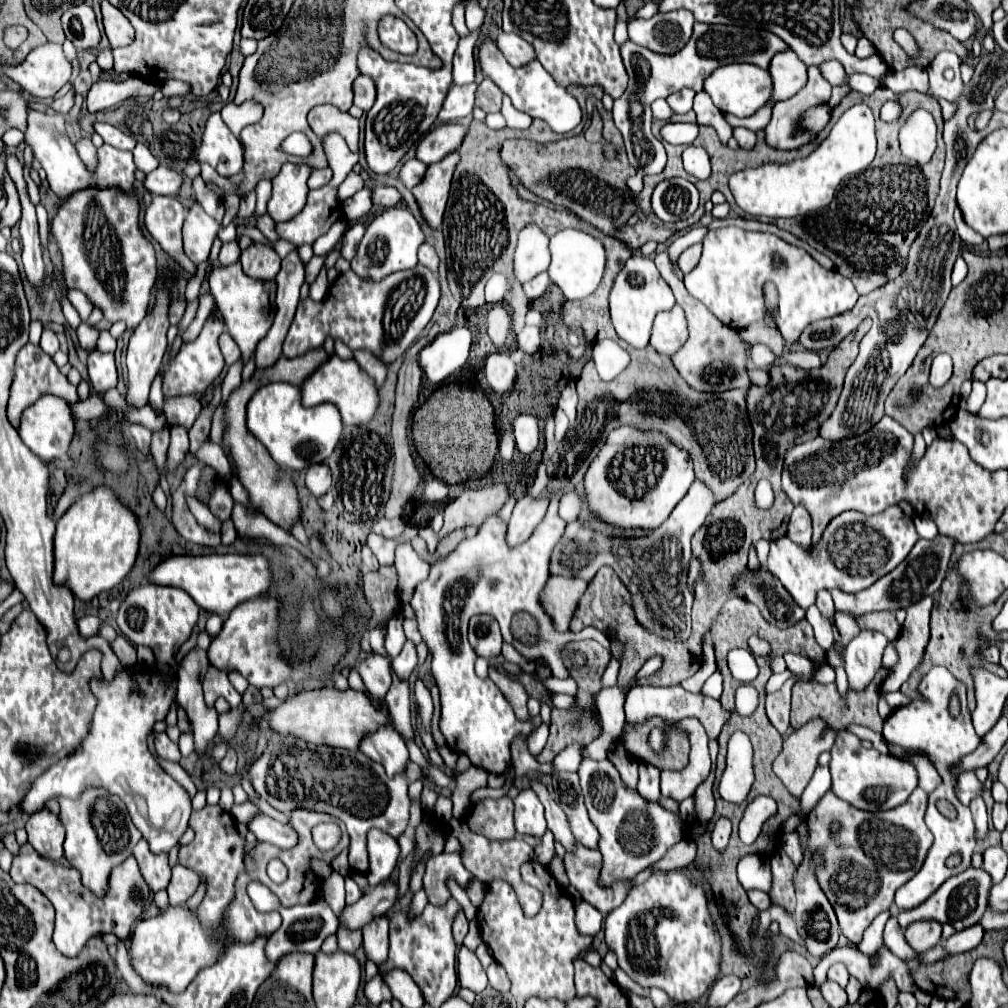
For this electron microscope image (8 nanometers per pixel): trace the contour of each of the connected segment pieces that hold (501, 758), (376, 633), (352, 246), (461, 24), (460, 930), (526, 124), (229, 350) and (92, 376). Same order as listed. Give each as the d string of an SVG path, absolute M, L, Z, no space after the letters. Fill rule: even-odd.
M561 493L551 497L549 511L539 523L539 529L535 529L535 533L519 547L507 547L507 521L503 521L497 513L489 515L475 537L461 541L455 551L431 565L429 577L415 587L411 597L411 609L415 611L423 641L429 645L433 655L433 677L441 691L441 733L455 753L469 755L475 767L497 775L511 767L509 745L515 735L528 736L542 719L537 715L525 722L517 721L501 691L495 691L495 687L483 687L483 679L477 679L475 675L477 655L467 641L465 629L473 615L493 615L501 625L503 640L513 645L527 661L543 661L551 669L552 676L561 679L569 677L561 651L567 647L567 643L579 641L581 637L573 635L571 631L559 633L541 603L541 593L551 577L551 551L565 531L565 521L557 513L559 499ZM517 611L527 611L539 621L543 645L525 647L523 643L511 639L509 623Z
M383 625L373 627L373 629L369 629L369 643L371 643L373 653L383 655L383 657L387 657L389 661L393 661L393 657L391 657L391 655L387 653L387 649L385 649L385 635L387 635L387 627L383 627Z
M355 223L351 225L345 235L343 235L343 243L341 243L341 257L345 261L351 261L355 257L355 251L363 239L363 233L365 233L365 227L361 223Z
M457 5L457 7L455 7L455 11L453 11L453 27L455 27L455 31L459 33L459 37L469 35L469 29L465 27L465 19L463 19L463 7L461 7L461 5Z
M463 909L455 915L455 921L453 921L453 937L455 937L455 943L461 947L463 945L463 939L467 935L467 917L463 913Z
M503 97L503 111L501 113L503 113L505 121L507 121L507 127L511 127L511 129L529 129L531 127L533 119L527 117L525 113L517 111L507 97Z
M223 333L223 335L219 337L219 345L221 345L221 351L223 351L223 357L225 357L225 363L227 363L227 365L233 365L235 361L239 361L241 351L239 351L237 343L229 337L229 333Z
M91 351L89 353L89 381L91 387L95 389L95 393L103 395L109 389L117 387L117 365L115 365L115 357L113 353L101 353L101 351Z

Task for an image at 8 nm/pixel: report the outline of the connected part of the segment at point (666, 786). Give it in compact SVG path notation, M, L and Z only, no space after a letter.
M683 719L676 723L676 727L689 733L689 763L681 771L661 771L661 795L681 803L683 799L695 793L699 783L705 781L711 769L711 759L707 749L707 733L703 731L703 725L697 719Z

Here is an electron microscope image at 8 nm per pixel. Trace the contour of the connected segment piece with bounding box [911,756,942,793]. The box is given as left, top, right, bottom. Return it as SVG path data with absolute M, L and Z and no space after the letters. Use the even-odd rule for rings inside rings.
M911 756L911 761L913 761L913 765L918 772L919 787L923 787L927 793L935 791L935 787L941 785L942 778L930 760L926 757Z

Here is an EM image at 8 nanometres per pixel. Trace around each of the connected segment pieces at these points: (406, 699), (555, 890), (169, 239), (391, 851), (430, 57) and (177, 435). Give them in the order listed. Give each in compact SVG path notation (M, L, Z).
M393 673L393 685L389 689L389 693L385 695L385 703L389 707L389 711L393 713L393 721L395 721L395 729L401 731L401 737L405 741L415 741L415 731L411 727L411 689L409 689L409 681L403 681Z
M527 861L521 867L521 877L525 883L537 887L543 893L541 911L535 917L525 917L515 889L507 885L507 881L495 879L495 883L487 885L483 909L477 909L481 937L491 949L495 961L507 971L511 995L515 999L527 1001L529 997L555 997L559 1001L569 1001L575 997L573 961L591 949L593 937L581 935L577 931L575 903L571 895L559 889L547 865L539 861Z
M153 197L153 203L145 211L145 227L151 237L167 251L169 257L179 259L181 267L189 273L196 274L197 266L183 259L181 227L185 221L185 209L177 197Z
M371 829L367 833L367 851L369 851L369 871L367 879L369 885L377 885L385 881L397 867L399 861L399 843L385 831L381 833L379 829Z
M419 35L419 51L417 51L417 55L411 55L411 57L395 55L395 61L423 65L423 67L429 67L429 69L441 67L441 59L437 55L433 55L433 51L431 51L431 47L429 47L429 43L427 43L427 39L423 35Z
M181 425L171 427L171 445L169 445L169 451L167 451L167 471L169 473L173 473L185 461L187 449L189 449L187 429L181 427Z

